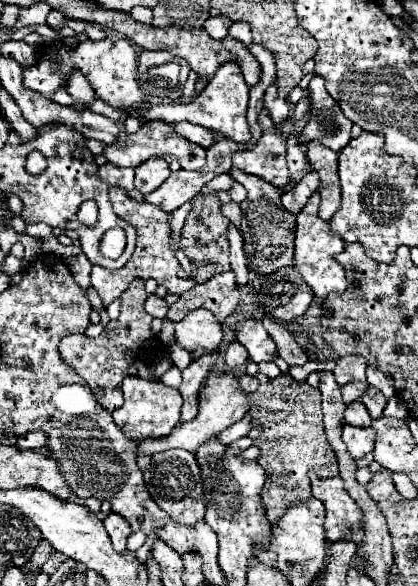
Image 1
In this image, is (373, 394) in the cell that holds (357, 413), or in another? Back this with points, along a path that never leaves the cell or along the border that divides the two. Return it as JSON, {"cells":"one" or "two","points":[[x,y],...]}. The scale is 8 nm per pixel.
{"cells":"two","points":[[360,400],[367,407],[367,410],[369,411],[371,418],[374,419]]}

